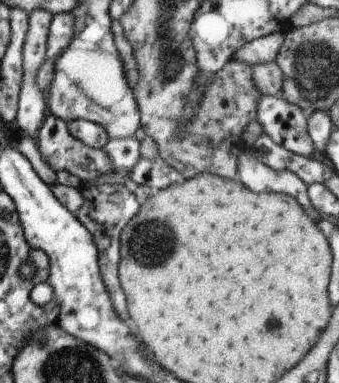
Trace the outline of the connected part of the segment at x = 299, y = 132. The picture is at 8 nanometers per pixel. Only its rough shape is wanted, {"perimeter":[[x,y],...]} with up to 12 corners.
{"perimeter":[[280,96],[257,100],[262,133],[312,158],[307,117]]}

